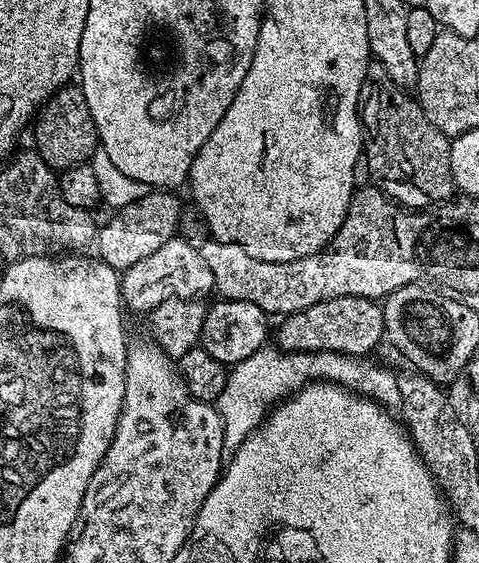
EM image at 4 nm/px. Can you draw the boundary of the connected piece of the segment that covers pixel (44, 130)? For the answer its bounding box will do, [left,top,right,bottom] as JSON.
[32,84,99,171]

